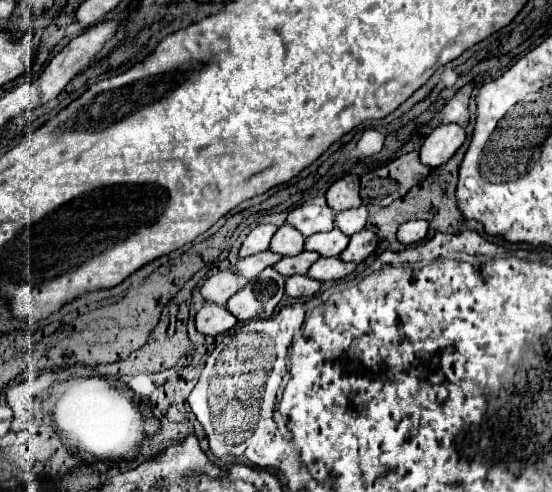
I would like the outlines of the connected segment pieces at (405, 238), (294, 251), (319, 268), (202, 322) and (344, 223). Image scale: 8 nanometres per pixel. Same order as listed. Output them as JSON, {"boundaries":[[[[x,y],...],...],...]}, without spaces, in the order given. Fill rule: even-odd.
{"boundaries":[[[[415,220],[415,222],[407,222],[407,224],[401,224],[401,228],[397,230],[397,240],[405,246],[409,244],[417,244],[425,238],[427,234],[427,222],[425,220]]],[[[283,224],[275,232],[269,250],[277,252],[281,256],[297,256],[303,250],[303,242],[305,242],[305,238],[299,232],[295,232],[295,228],[291,228],[289,224]]],[[[319,258],[307,272],[309,278],[325,282],[325,280],[341,280],[355,270],[353,262],[341,262],[339,258]]],[[[203,304],[203,308],[195,316],[197,332],[201,332],[203,336],[217,336],[217,334],[227,332],[229,328],[233,328],[237,324],[237,320],[231,318],[229,314],[231,312],[227,312],[227,308],[223,308],[223,306]]],[[[359,206],[355,210],[345,210],[335,216],[335,226],[347,236],[353,236],[355,232],[363,230],[365,222],[367,222],[367,206]]]]}

